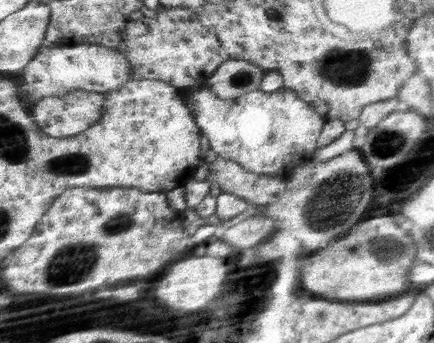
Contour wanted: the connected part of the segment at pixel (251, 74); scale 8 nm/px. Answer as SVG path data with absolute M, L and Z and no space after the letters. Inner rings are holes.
M237 58L220 64L205 83L221 100L235 100L261 88L264 75L259 65Z

